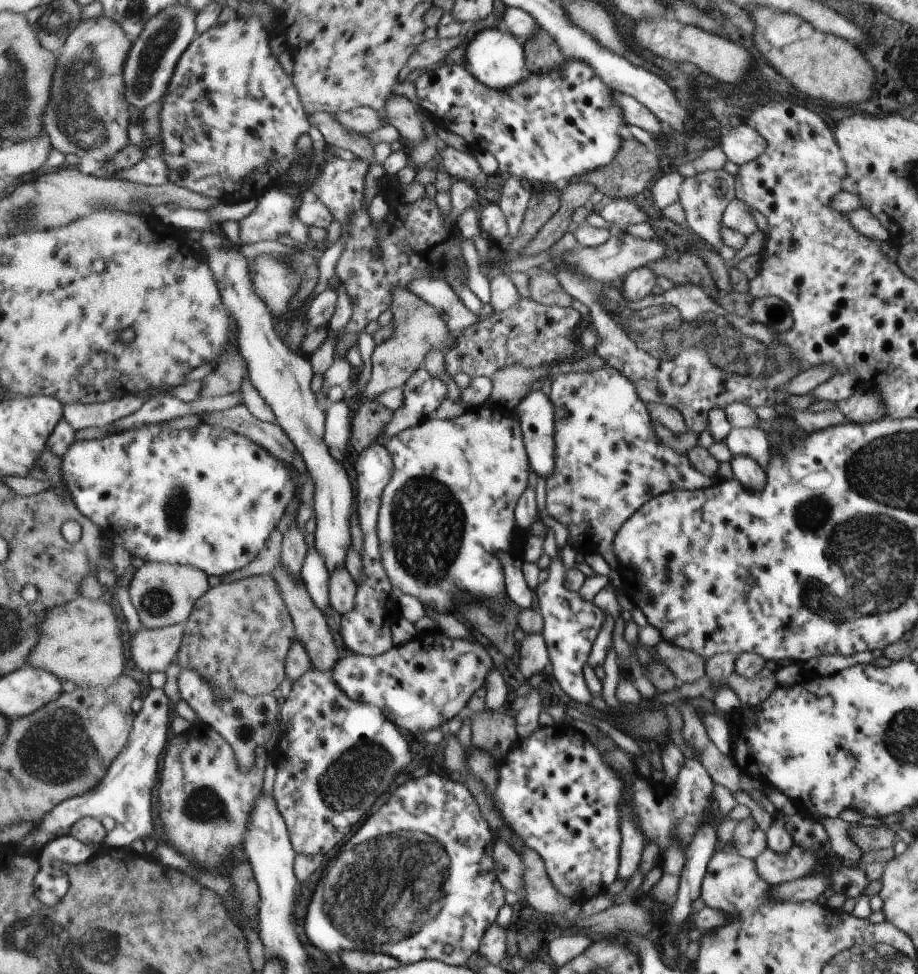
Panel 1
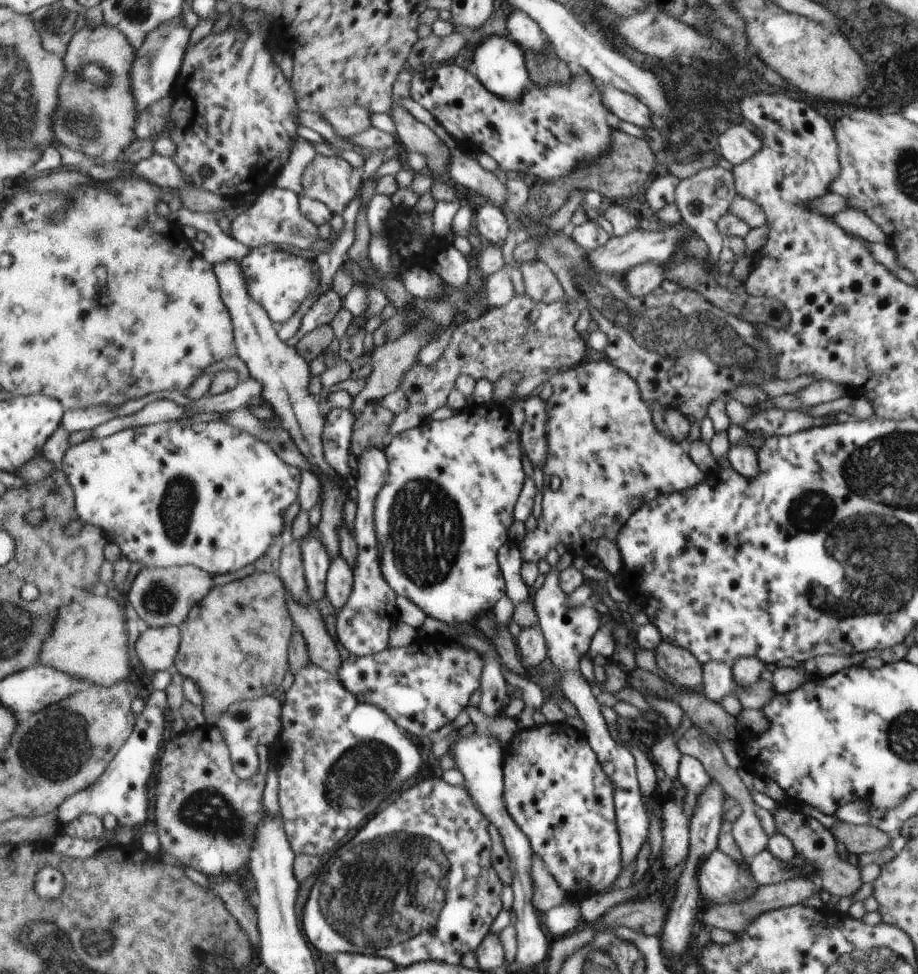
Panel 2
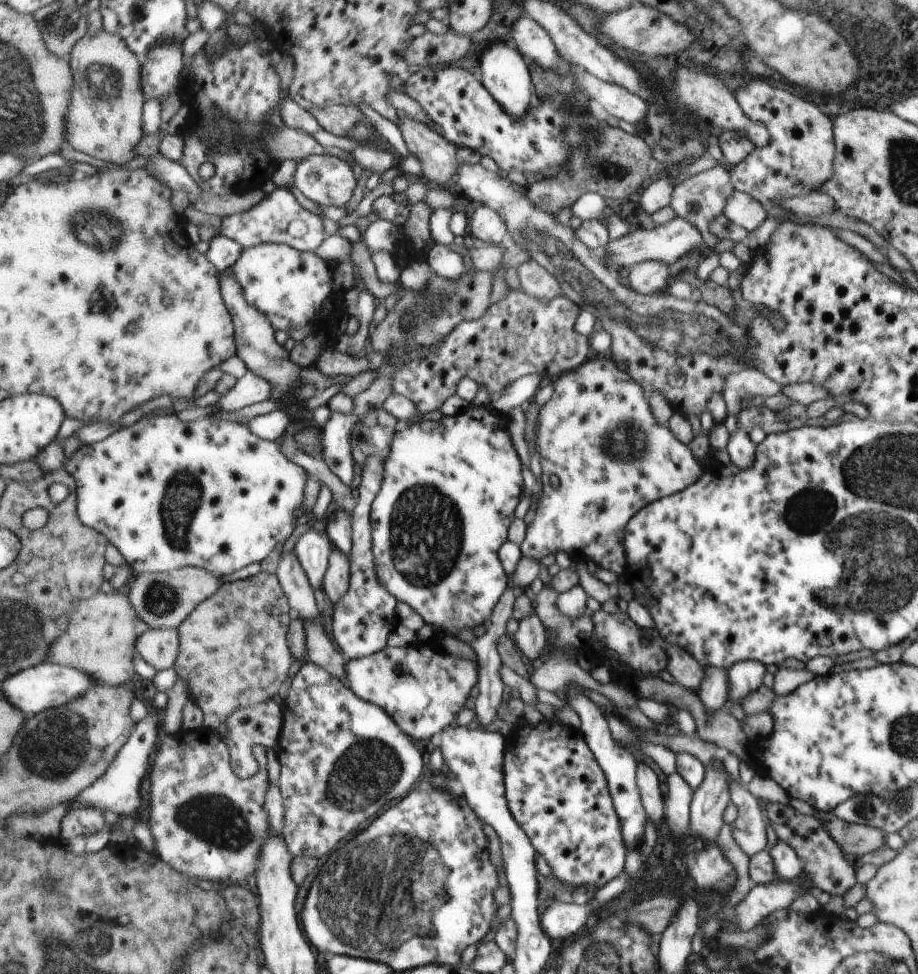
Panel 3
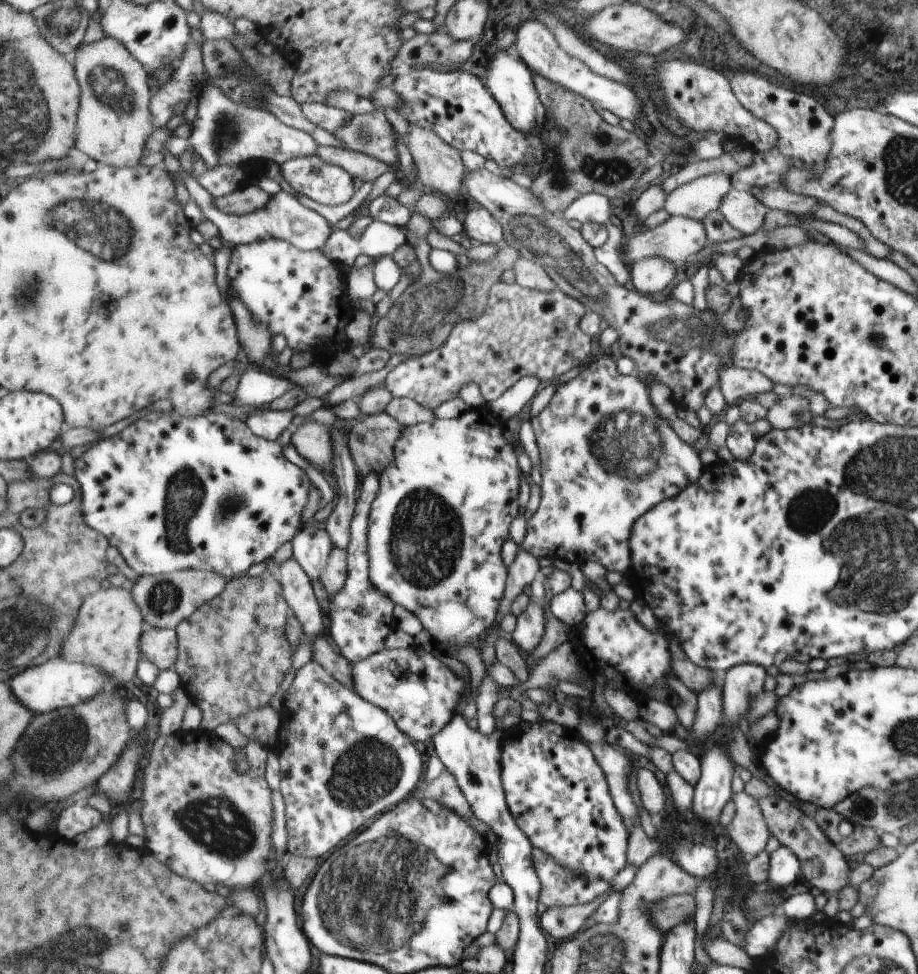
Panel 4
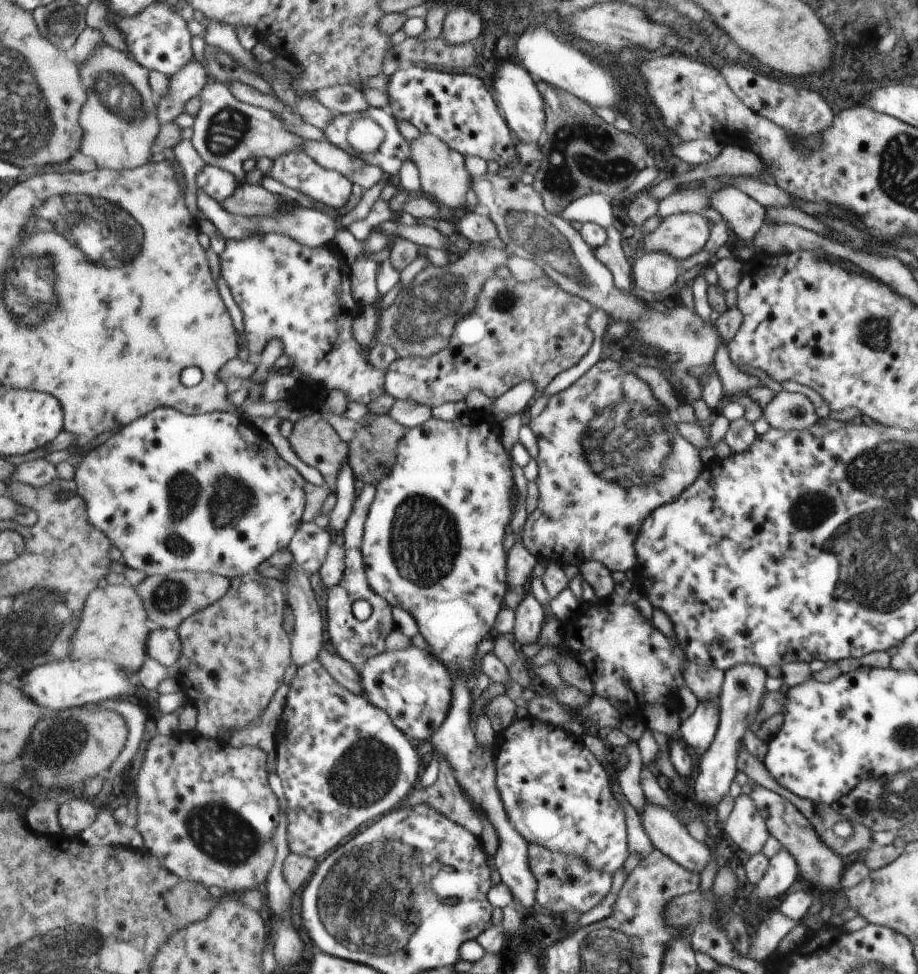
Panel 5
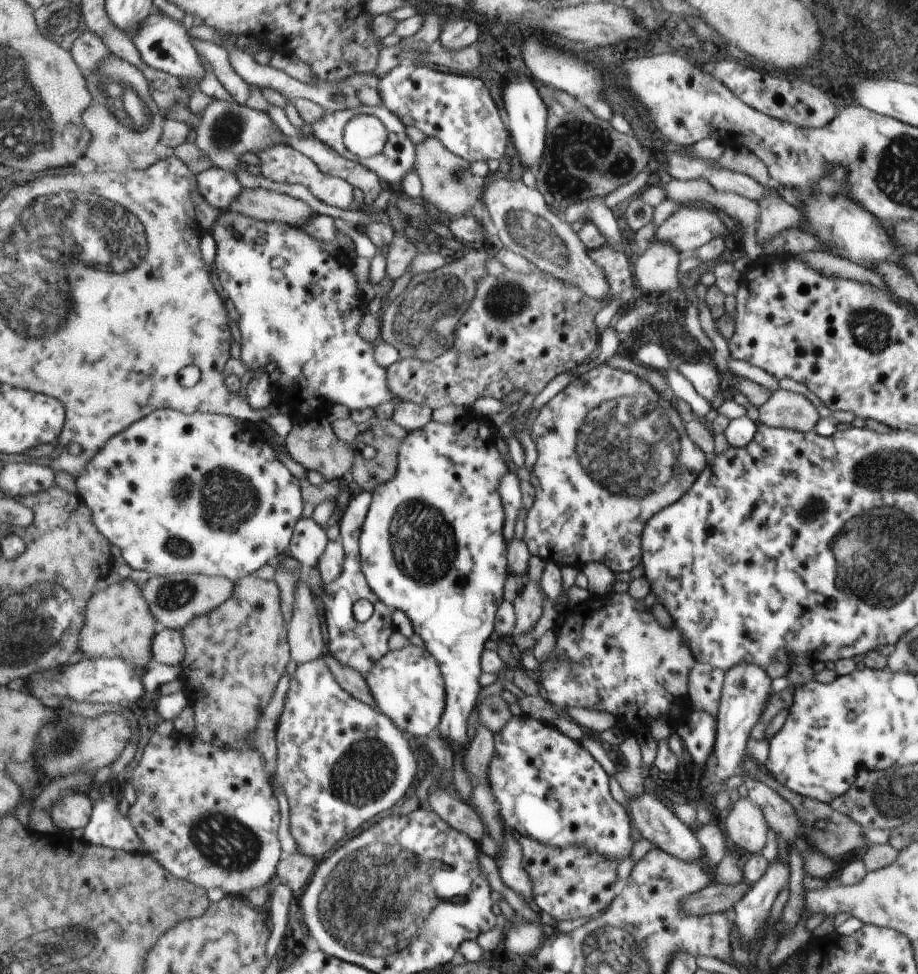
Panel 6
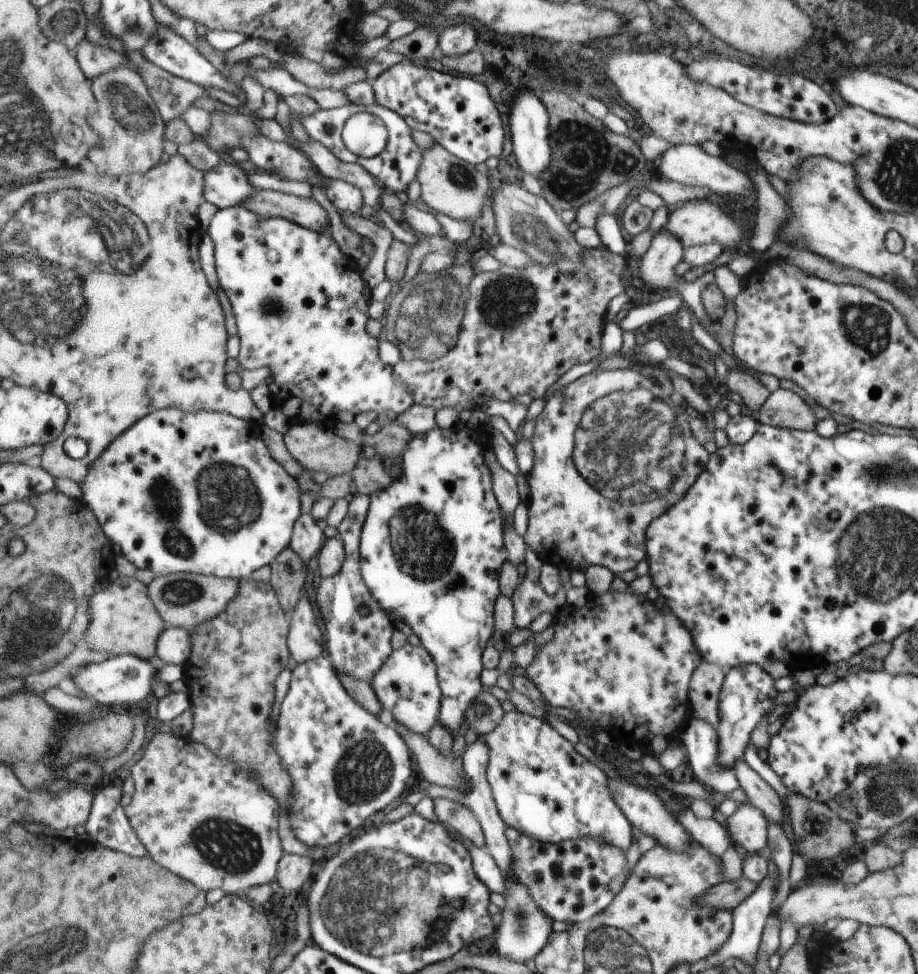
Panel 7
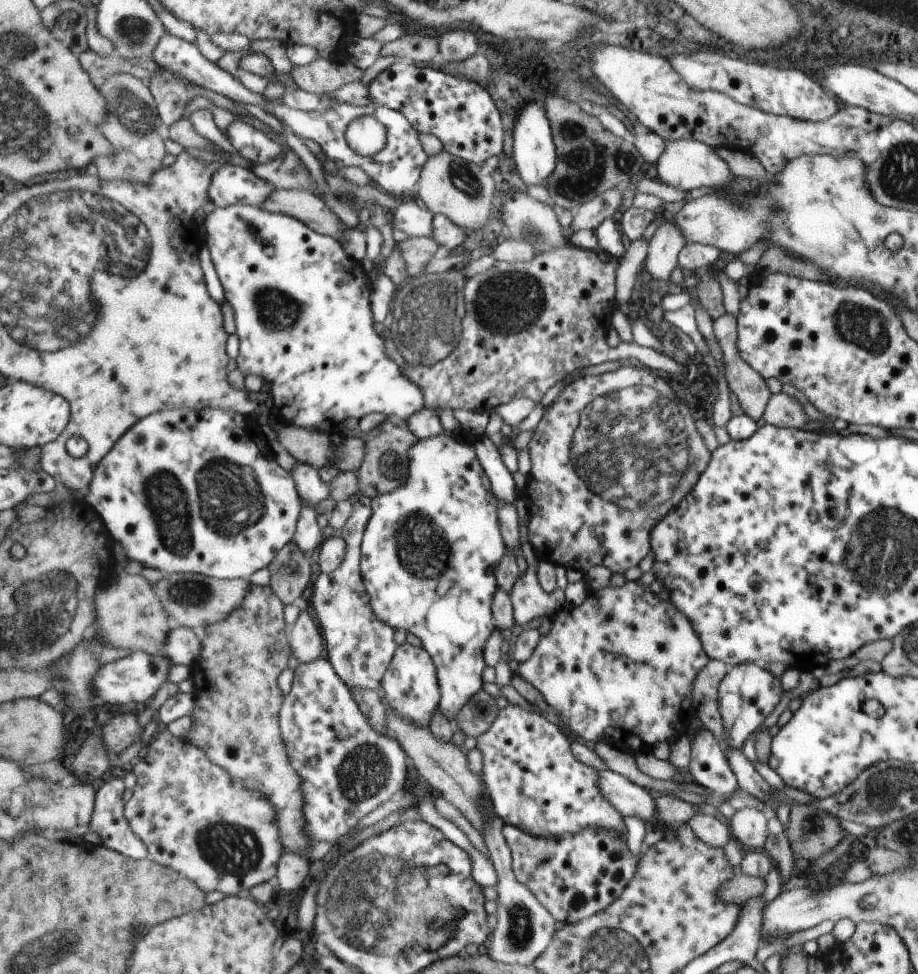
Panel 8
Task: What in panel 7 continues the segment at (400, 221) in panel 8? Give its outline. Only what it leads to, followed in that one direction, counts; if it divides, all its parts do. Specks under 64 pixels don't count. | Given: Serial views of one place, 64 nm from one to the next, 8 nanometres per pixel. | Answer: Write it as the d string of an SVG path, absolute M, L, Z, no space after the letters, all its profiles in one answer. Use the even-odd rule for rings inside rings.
M418 178L408 184L403 197L406 200L406 206L402 208L404 221L406 221L413 230L418 232L418 234L422 234L422 237L436 236L436 234L442 236L441 233L443 230L441 229L441 224L437 221L434 214L426 212L426 210L418 210L413 204L421 197L421 186Z

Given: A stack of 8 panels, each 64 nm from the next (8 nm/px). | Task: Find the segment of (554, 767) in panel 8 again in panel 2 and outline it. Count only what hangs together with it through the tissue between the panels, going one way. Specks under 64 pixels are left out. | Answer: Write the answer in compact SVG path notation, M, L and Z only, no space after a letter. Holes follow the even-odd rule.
M562 723L520 729L505 749L503 794L512 819L522 828L535 854L544 862L558 887L575 901L610 890L620 876L620 838L614 806L614 786L598 763L582 732Z

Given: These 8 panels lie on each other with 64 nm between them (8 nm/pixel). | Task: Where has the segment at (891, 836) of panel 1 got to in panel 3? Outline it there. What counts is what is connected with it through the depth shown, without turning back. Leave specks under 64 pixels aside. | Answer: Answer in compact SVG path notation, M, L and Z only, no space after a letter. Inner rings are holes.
M816 810L816 818L838 843L844 854L852 860L874 852L886 844L884 840L886 834L879 828L846 822L838 818L834 812Z

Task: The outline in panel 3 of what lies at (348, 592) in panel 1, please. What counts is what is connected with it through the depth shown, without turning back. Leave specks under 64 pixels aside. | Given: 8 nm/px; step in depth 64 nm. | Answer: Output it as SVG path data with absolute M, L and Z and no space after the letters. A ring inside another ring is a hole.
M336 548L331 555L331 566L324 580L324 589L334 604L343 601L344 596L351 590L351 581L351 558Z

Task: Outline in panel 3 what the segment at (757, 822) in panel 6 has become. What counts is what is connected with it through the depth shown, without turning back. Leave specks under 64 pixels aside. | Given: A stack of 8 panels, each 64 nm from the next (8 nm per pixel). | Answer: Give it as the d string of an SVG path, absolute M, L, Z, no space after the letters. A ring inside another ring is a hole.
M731 777L729 793L731 801L737 806L738 816L731 824L731 831L738 846L749 857L757 852L767 849L766 822L763 809L758 799L748 791L742 782L736 782Z

